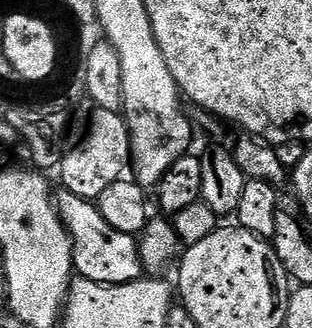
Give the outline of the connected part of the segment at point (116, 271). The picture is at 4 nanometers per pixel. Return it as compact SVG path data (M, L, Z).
M61 190L58 195L60 220L72 239L72 265L81 279L122 285L141 278L139 242L137 236L118 233L106 222L106 217L96 208L95 202Z

